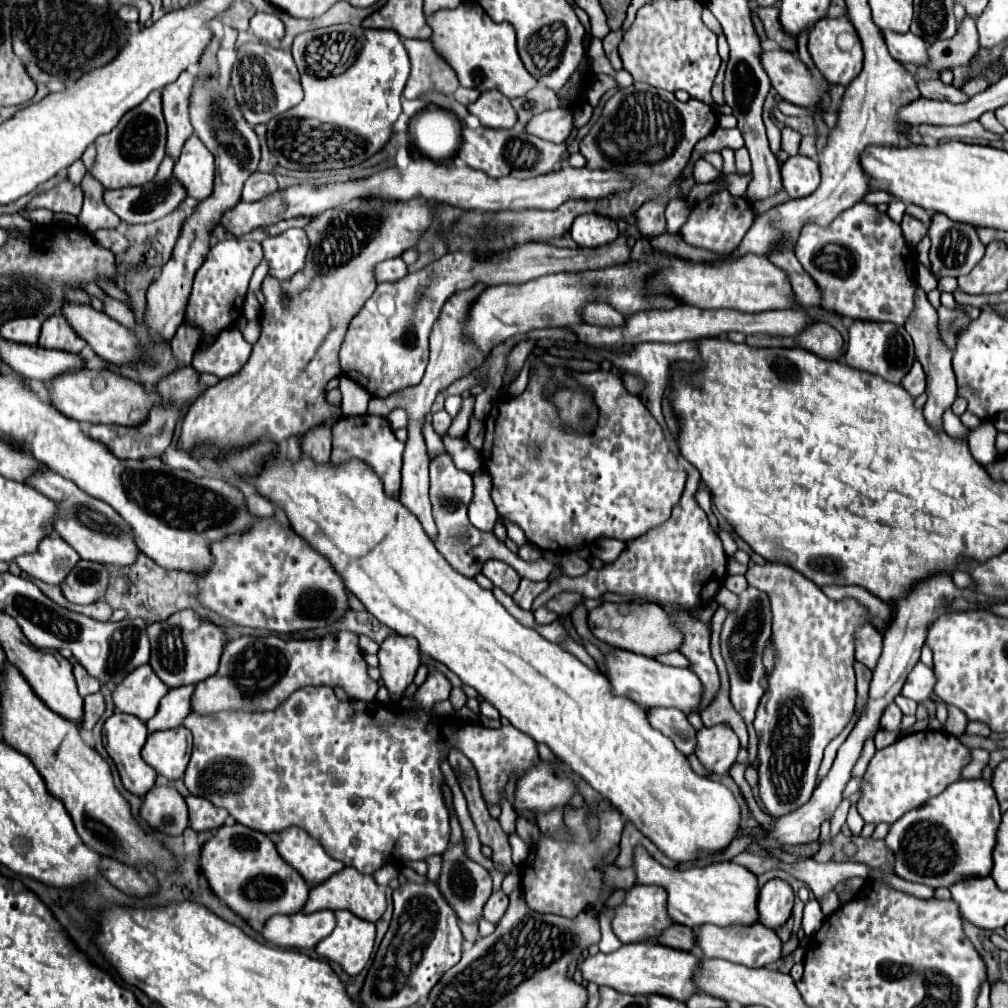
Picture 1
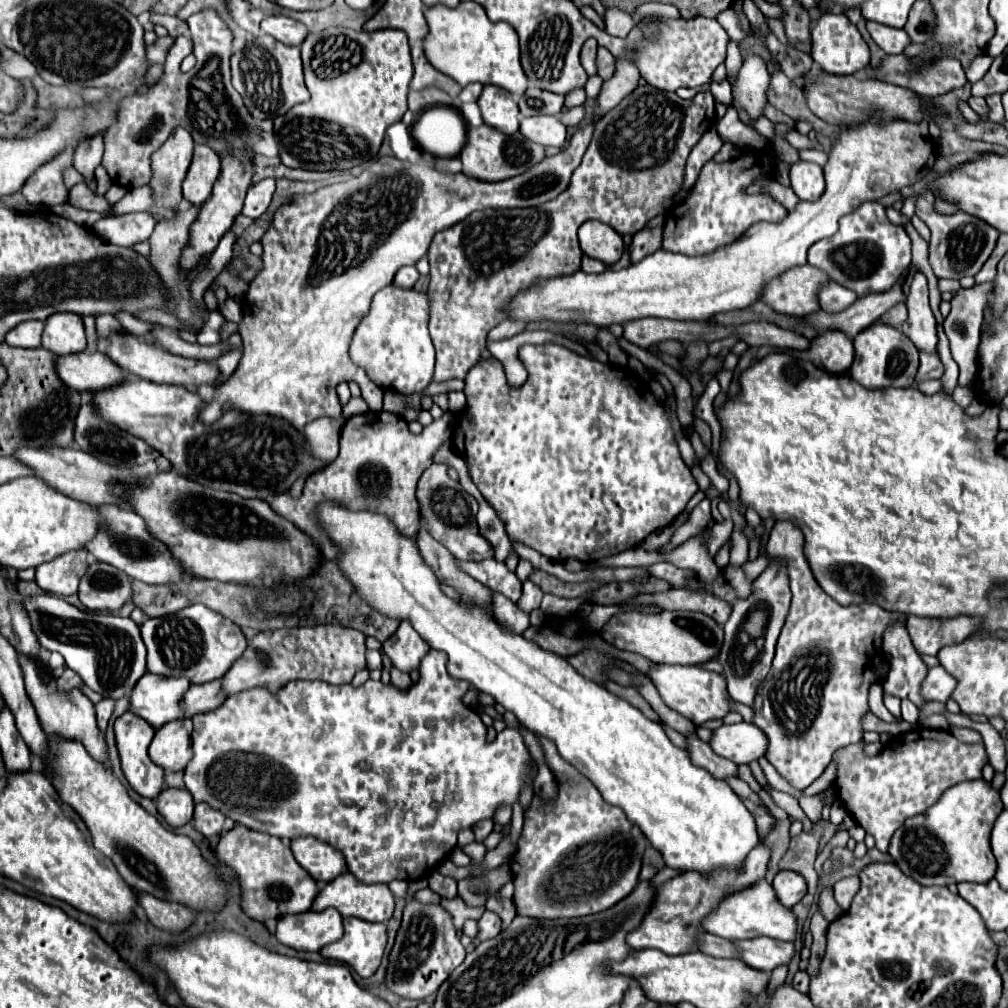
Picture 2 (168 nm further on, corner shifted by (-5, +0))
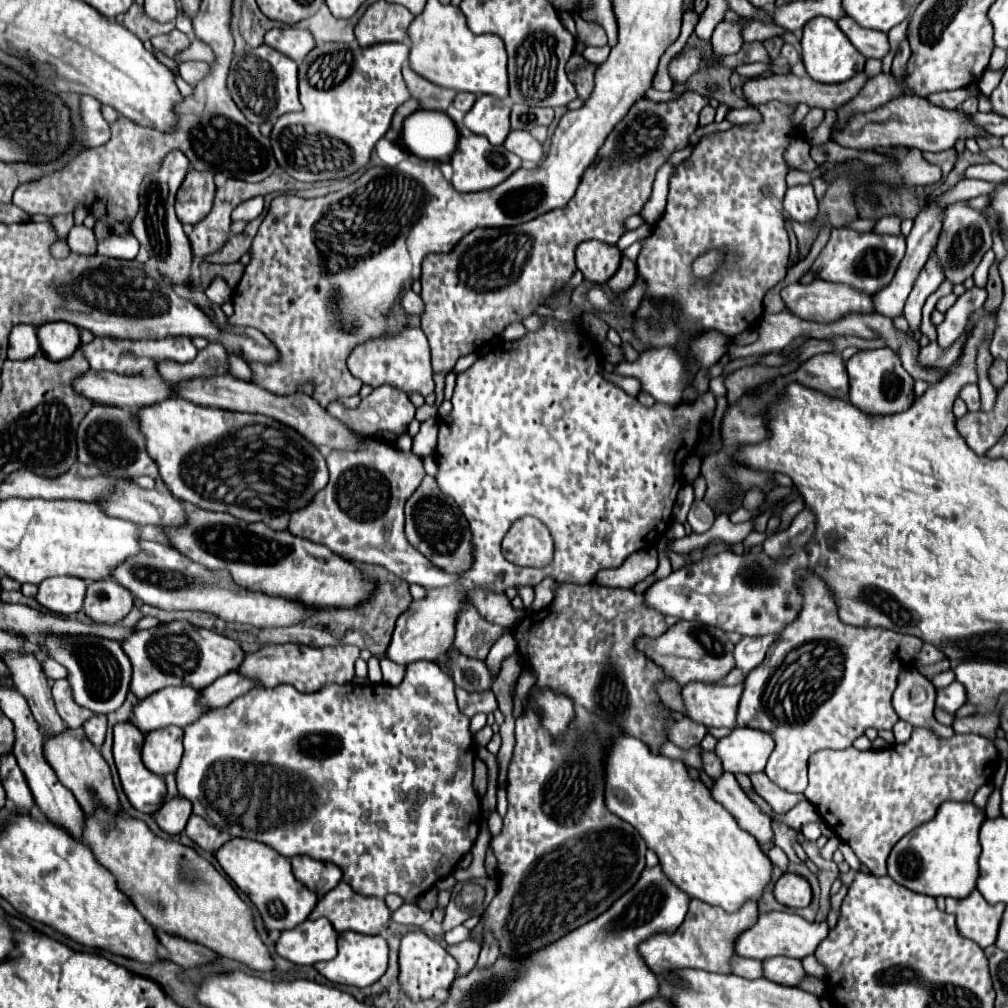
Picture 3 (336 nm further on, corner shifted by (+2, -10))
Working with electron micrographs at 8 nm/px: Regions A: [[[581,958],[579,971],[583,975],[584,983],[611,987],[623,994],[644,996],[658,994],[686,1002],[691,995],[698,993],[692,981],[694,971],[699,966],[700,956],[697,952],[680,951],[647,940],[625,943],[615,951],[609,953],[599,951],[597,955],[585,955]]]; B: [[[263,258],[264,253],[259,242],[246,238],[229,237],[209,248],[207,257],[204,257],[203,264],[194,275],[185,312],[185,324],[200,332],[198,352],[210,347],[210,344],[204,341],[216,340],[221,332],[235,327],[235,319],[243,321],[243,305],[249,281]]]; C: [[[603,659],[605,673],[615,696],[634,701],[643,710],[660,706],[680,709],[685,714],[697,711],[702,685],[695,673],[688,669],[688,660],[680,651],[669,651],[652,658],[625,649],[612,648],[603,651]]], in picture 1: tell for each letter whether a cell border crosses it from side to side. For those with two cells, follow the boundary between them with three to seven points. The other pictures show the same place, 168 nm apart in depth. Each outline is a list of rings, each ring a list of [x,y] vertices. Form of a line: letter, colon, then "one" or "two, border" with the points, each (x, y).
A: one
B: one
C: two, border (654, 658), (672, 666), (687, 668)

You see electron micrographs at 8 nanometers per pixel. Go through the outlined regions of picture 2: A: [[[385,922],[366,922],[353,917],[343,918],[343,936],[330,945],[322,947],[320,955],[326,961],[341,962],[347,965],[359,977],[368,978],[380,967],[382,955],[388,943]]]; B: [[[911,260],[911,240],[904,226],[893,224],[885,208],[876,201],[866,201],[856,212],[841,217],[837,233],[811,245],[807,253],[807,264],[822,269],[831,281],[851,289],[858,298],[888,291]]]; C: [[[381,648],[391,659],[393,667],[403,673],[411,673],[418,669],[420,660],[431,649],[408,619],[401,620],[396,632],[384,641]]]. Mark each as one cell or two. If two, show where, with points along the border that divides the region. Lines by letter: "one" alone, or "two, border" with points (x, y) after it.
A: one
B: one
C: one

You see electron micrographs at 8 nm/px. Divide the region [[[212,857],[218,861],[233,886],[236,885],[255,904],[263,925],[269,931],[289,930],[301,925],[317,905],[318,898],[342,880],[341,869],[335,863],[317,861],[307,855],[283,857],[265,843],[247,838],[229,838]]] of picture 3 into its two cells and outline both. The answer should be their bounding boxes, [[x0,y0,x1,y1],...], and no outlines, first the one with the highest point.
[[212,837,318,931],[290,855,342,897]]

